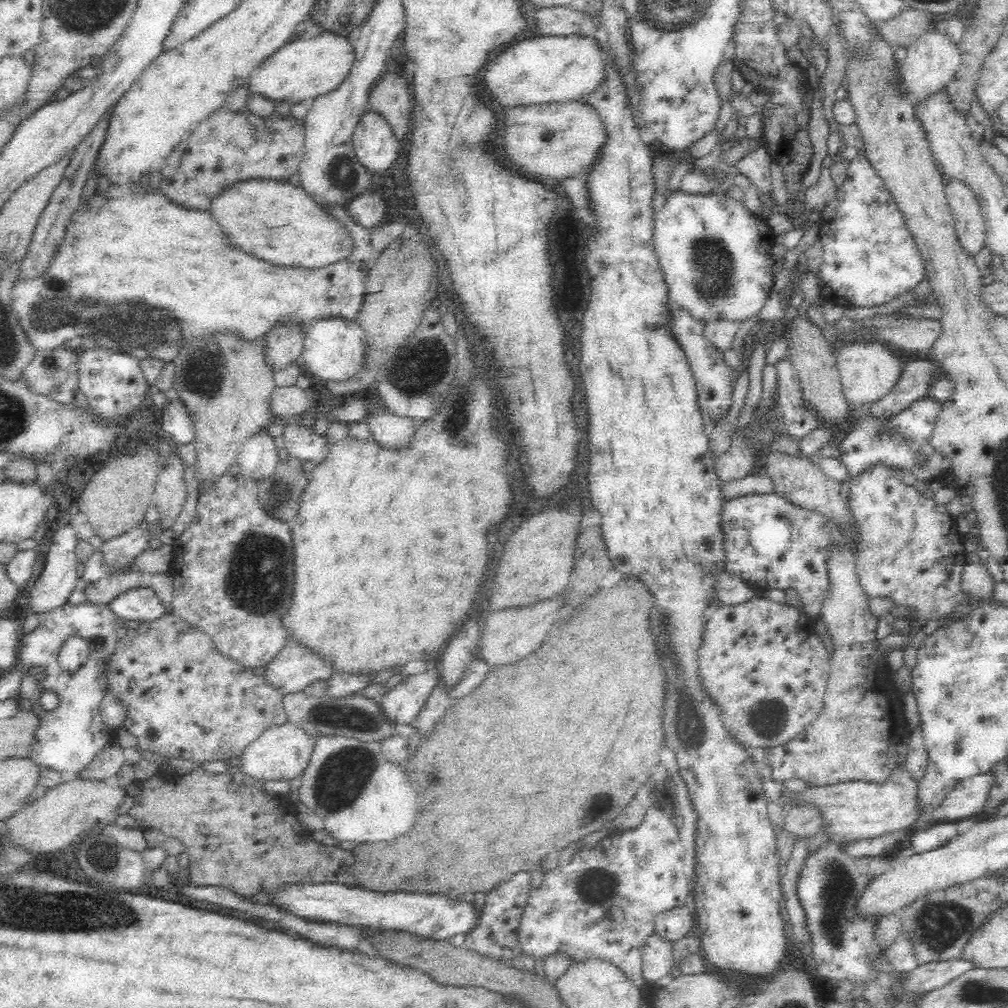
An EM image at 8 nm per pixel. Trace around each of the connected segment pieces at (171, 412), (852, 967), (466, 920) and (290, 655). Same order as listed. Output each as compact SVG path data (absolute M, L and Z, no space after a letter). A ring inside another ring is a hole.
M178 399L167 401L161 407L163 429L173 438L173 445L190 444L196 438L196 429L191 416Z
M828 844L806 858L806 866L800 878L798 896L806 913L807 924L812 937L810 956L815 962L815 974L821 979L830 979L832 982L848 978L852 982L866 980L874 976L875 971L865 961L868 953L882 954L884 949L877 948L871 942L871 932L874 932L874 922L863 922L853 916L853 904L862 887L870 880L868 864L871 857L852 857L842 850L842 846Z
M298 883L274 892L276 905L292 913L322 922L366 926L372 929L404 932L421 939L448 941L456 934L480 929L482 910L474 902L446 894L416 894L416 892L382 892L342 883Z
M292 637L278 657L266 666L265 676L286 695L331 678L337 672L335 665L330 656Z

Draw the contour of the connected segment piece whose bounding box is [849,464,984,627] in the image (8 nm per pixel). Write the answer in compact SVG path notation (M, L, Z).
M878 464L850 478L849 509L859 528L860 542L854 560L859 585L865 595L885 596L894 605L906 608L906 612L910 614L907 618L916 620L921 627L930 622L942 627L966 622L984 603L983 598L964 589L962 578L952 578L948 572L946 576L940 576L944 574L940 572L940 568L944 570L946 566L940 558L932 560L936 546L948 540L946 536L956 538L960 534L957 518L948 512L936 511L936 505L934 499L926 497L914 485L905 484L896 468Z

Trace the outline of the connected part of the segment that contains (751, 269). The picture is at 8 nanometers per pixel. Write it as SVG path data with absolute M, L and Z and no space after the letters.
M681 191L677 193L672 193L660 210L656 210L653 229L653 243L656 249L656 254L658 255L659 265L661 266L663 277L665 278L666 284L669 288L670 301L673 303L674 307L680 309L682 312L686 312L692 320L696 322L712 322L716 320L723 320L724 322L731 322L736 324L736 322L744 324L748 322L750 318L758 316L772 292L774 284L774 264L776 264L776 256L772 252L775 244L775 234L772 230L772 226L768 223L767 219L760 214L754 214L748 210L746 202L739 198L733 198L733 196L727 196L723 193L710 193L710 194L688 194Z

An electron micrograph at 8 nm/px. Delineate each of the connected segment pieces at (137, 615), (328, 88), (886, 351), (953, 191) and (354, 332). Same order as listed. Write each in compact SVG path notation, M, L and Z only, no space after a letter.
M142 586L128 590L111 602L110 608L122 621L151 621L160 618L169 608L162 603L151 586Z
M324 30L313 38L290 40L276 52L266 57L251 72L247 86L250 91L262 94L275 103L280 100L298 102L328 94L348 78L356 62L356 47L349 35Z
M882 342L846 344L835 347L836 369L839 373L841 393L847 400L852 414L869 408L880 398L890 394L901 381L907 362L889 345Z
M946 181L946 195L952 216L954 217L955 234L958 237L958 245L966 256L978 256L985 247L986 228L980 206L977 204L974 194L968 187L955 181Z
M325 314L313 318L304 333L303 349L298 358L308 376L316 380L342 380L352 376L361 365L365 349L365 332L354 317L343 314Z

